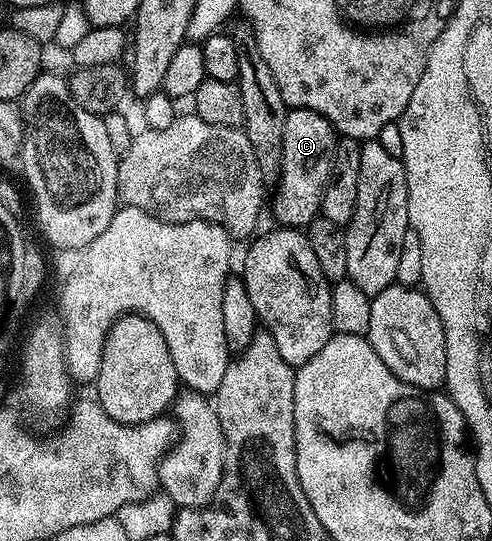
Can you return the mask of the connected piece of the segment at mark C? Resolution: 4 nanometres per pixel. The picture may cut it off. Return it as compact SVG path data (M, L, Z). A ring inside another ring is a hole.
M290 109L284 119L284 139L282 140L282 167L277 174L278 190L274 193L274 217L279 226L302 229L309 226L322 211L322 196L332 180L334 172L334 154L336 152L336 134L334 128L316 111Z

